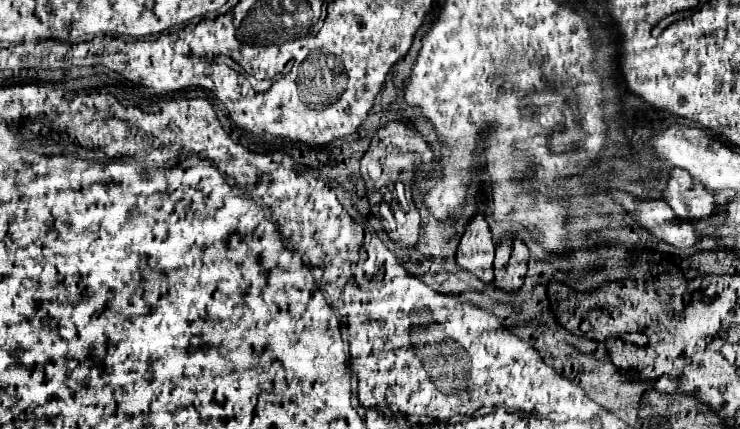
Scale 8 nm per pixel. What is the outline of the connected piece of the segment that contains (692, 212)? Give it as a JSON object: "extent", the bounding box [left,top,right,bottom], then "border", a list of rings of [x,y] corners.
{"extent":[664,169,716,219],"border":[[[672,169],[664,199],[680,219],[704,219],[716,213],[714,195],[684,169]]]}

